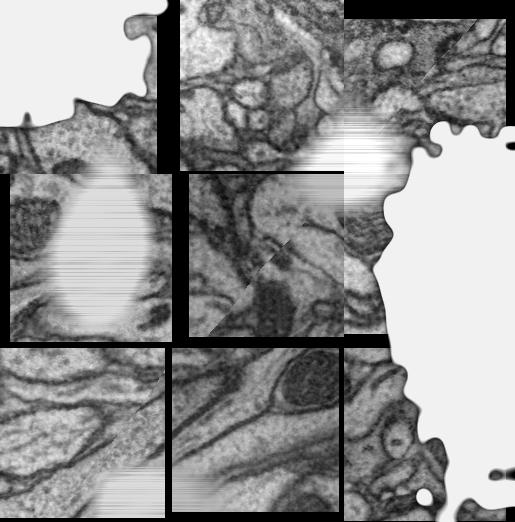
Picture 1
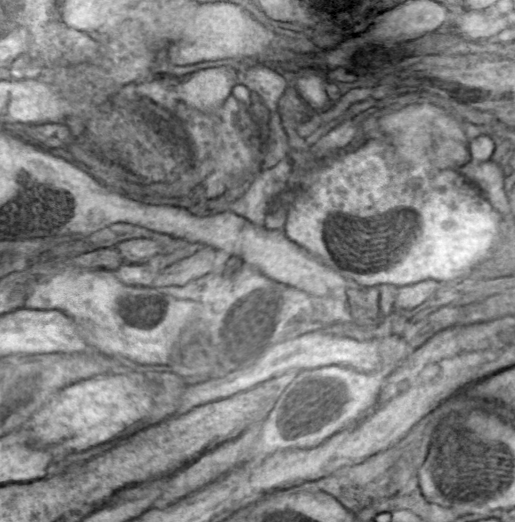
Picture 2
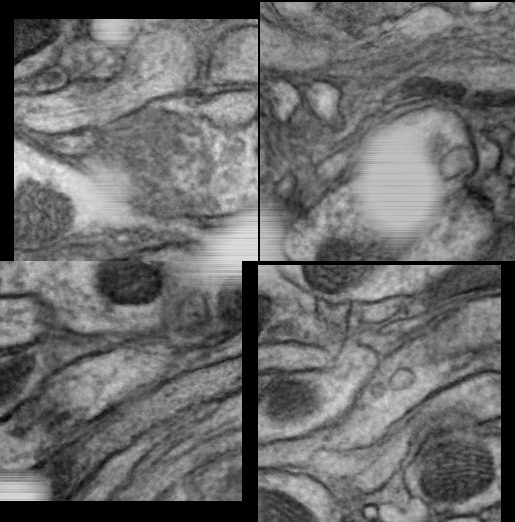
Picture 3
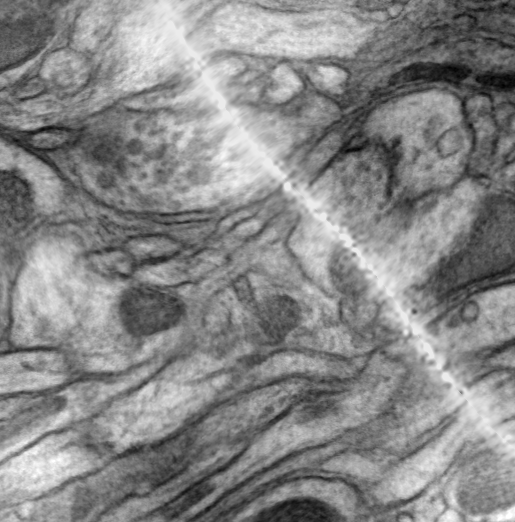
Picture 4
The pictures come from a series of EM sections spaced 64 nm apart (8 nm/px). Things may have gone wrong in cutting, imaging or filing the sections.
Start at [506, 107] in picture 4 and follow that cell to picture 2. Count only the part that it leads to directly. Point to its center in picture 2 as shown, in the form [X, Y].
[470, 130]

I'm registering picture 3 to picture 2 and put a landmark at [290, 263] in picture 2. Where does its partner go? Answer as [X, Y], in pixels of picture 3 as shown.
[269, 279]

